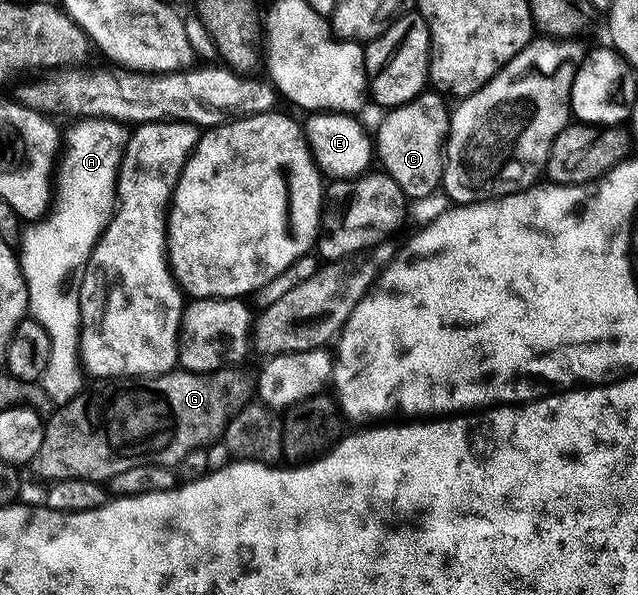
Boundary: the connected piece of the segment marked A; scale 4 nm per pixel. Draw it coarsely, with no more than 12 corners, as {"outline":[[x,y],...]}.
{"outline":[[66,130],[49,211],[17,246],[28,314],[49,331],[41,386],[85,388],[83,267],[115,214],[129,136]]}

